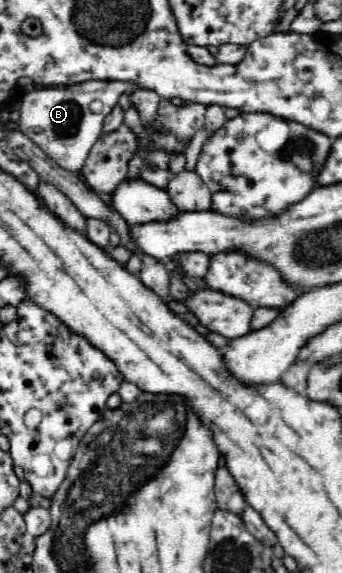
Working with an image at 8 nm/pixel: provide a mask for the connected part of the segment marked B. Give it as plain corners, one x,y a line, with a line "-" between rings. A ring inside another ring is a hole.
87,80
66,89
31,89
21,99
20,131
58,165
73,173
80,173
89,150
102,135
105,118
118,107
121,96
135,88
139,87
133,81

